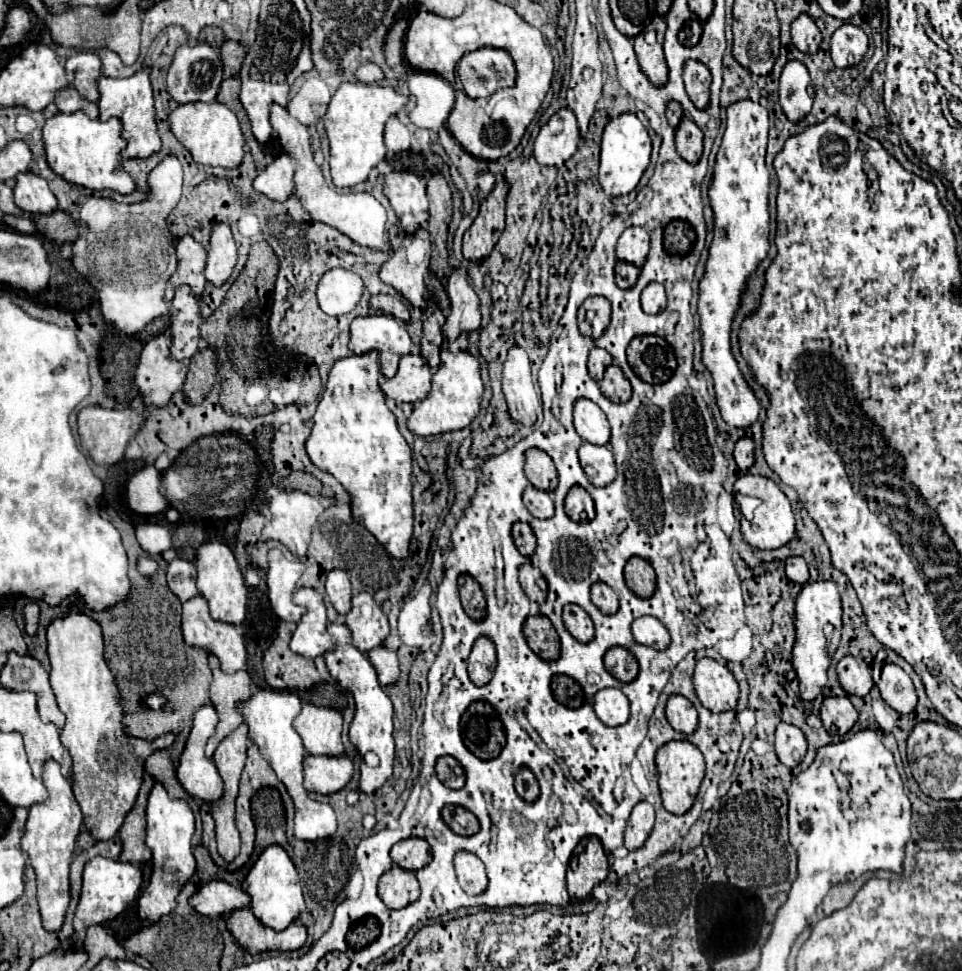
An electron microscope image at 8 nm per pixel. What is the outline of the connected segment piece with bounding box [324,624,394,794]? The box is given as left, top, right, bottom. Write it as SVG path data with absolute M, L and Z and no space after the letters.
M328 624L328 632L330 632L330 636L336 642L336 648L324 654L328 672L340 686L350 690L354 700L356 700L356 716L354 716L354 720L350 724L350 740L360 750L362 756L366 752L374 752L380 758L378 766L368 766L368 764L360 766L360 790L370 794L370 792L378 790L392 774L392 762L394 762L392 702L382 692L382 688L378 684L376 670L374 670L372 662L368 660L368 656L352 646L352 632L350 632L350 628L344 626L344 624Z

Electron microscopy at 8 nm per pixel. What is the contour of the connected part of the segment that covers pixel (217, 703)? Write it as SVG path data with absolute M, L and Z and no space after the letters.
M210 654L210 668L214 674L214 680L210 684L210 700L212 706L216 708L220 722L216 726L214 736L208 740L206 746L206 756L212 758L216 746L236 728L244 722L242 714L238 712L238 702L246 702L250 698L250 676L246 670L238 670L234 674L226 674L220 668L220 662L214 654Z

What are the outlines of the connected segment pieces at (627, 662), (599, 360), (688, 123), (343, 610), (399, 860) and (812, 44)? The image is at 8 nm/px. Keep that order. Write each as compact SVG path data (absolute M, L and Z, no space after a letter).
M614 646L606 652L604 666L620 682L632 682L638 676L638 670L640 670L634 654L630 654L630 650L626 650L622 646Z
M592 348L592 350L590 350L588 372L590 372L590 376L592 376L596 382L602 380L602 374L604 374L604 370L606 370L610 364L612 364L612 358L610 358L610 354L608 354L606 350L602 350L602 348Z
M682 118L680 126L676 128L676 150L678 150L678 154L690 164L698 162L698 158L702 156L702 138L704 138L702 130L692 120Z
M332 570L326 578L326 594L338 614L348 614L352 606L352 586L344 570Z
M408 838L398 842L392 852L390 852L394 864L398 864L404 870L416 872L420 868L424 868L426 864L430 864L430 846L426 840L420 838Z
M802 14L792 22L792 42L804 54L818 52L818 46L822 44L822 36L810 16Z

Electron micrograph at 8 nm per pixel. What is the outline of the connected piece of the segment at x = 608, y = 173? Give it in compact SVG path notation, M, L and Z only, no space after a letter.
M622 114L610 120L602 134L602 154L600 154L600 174L598 174L602 190L610 196L630 194L638 186L644 170L650 164L650 152L652 152L650 136L644 124L636 118L636 114Z

